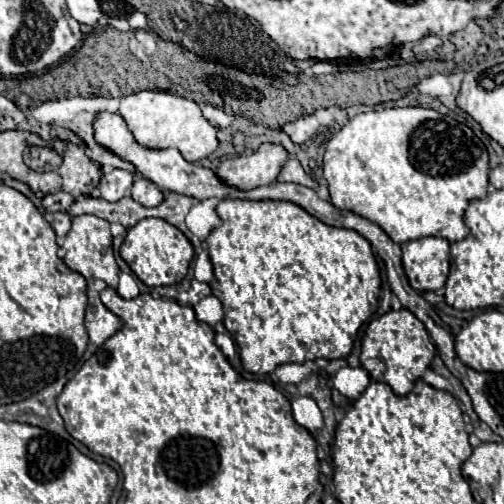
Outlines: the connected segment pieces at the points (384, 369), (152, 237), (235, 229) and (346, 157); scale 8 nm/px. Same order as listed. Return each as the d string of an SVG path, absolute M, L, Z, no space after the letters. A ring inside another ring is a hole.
M401 308L397 312L387 312L369 322L361 340L361 366L369 372L373 382L385 382L393 388L397 396L405 396L413 384L421 378L423 370L429 368L435 356L435 344L423 322L417 320L409 310Z
M145 218L127 230L127 236L119 250L121 258L129 264L133 274L147 286L179 284L193 260L193 246L175 226L159 218Z
M227 196L217 204L217 214L223 224L213 228L205 240L215 272L209 286L223 304L223 324L239 346L243 368L253 374L269 374L287 362L345 358L357 330L379 306L381 278L371 244L355 230L323 224L293 202L253 202Z
M379 108L357 114L329 140L323 158L323 176L335 208L355 212L379 224L397 244L425 236L459 242L469 234L463 222L467 204L487 194L489 158L485 144L451 116L429 108Z

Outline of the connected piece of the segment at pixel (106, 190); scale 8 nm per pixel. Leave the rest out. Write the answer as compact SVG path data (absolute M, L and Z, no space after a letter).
M107 170L99 182L101 196L107 202L117 202L123 196L129 194L129 188L133 186L133 174L127 170Z

